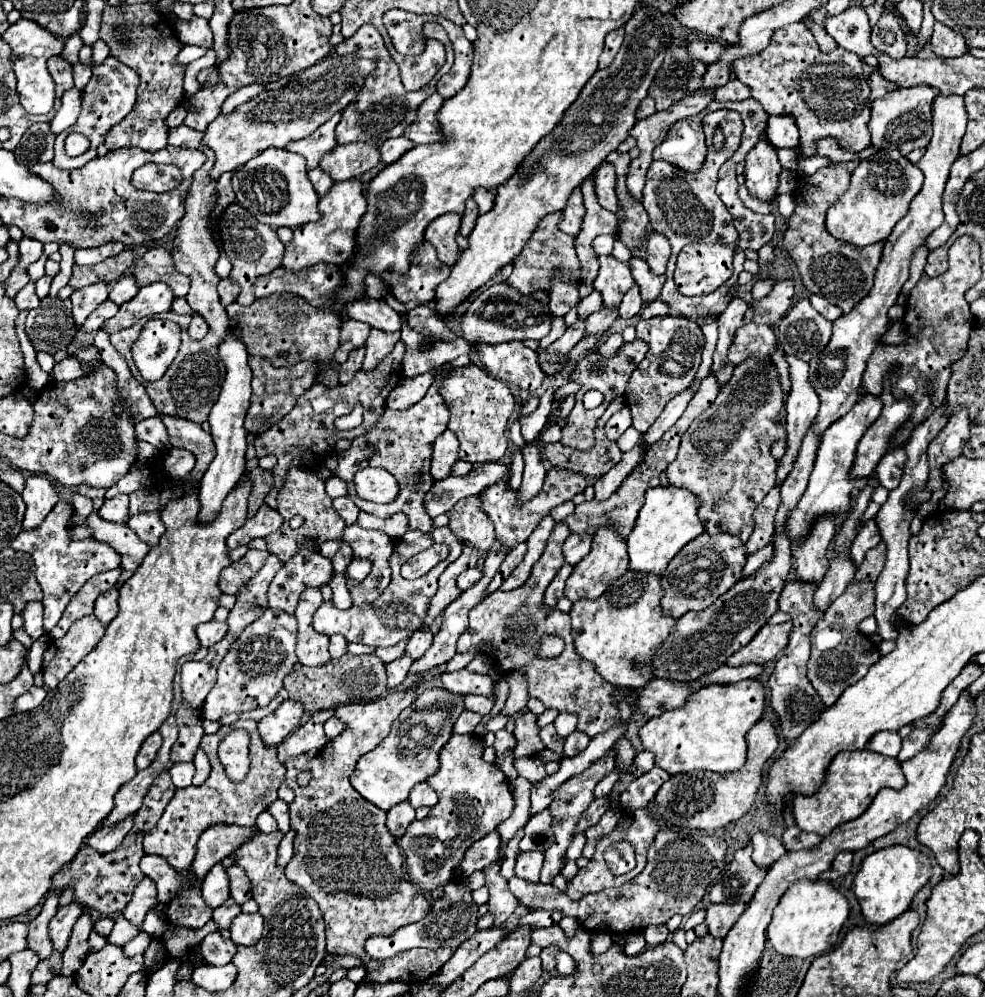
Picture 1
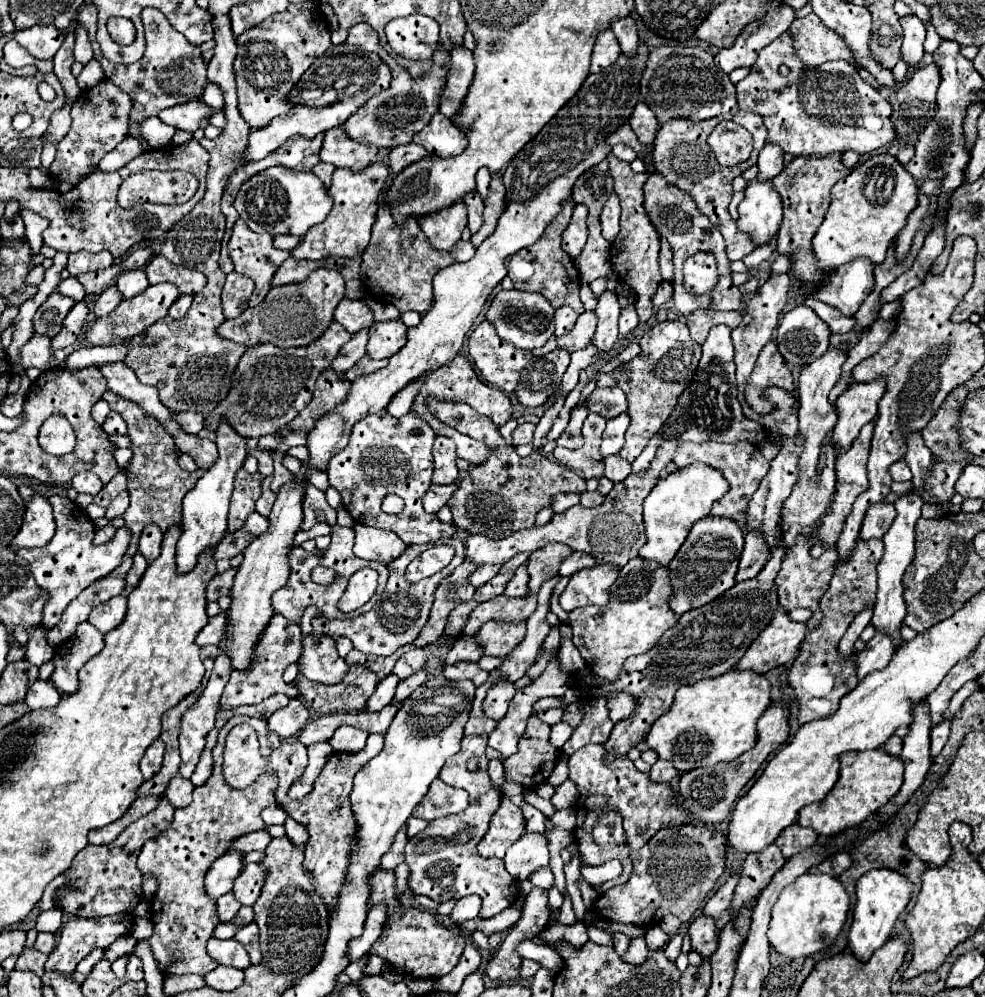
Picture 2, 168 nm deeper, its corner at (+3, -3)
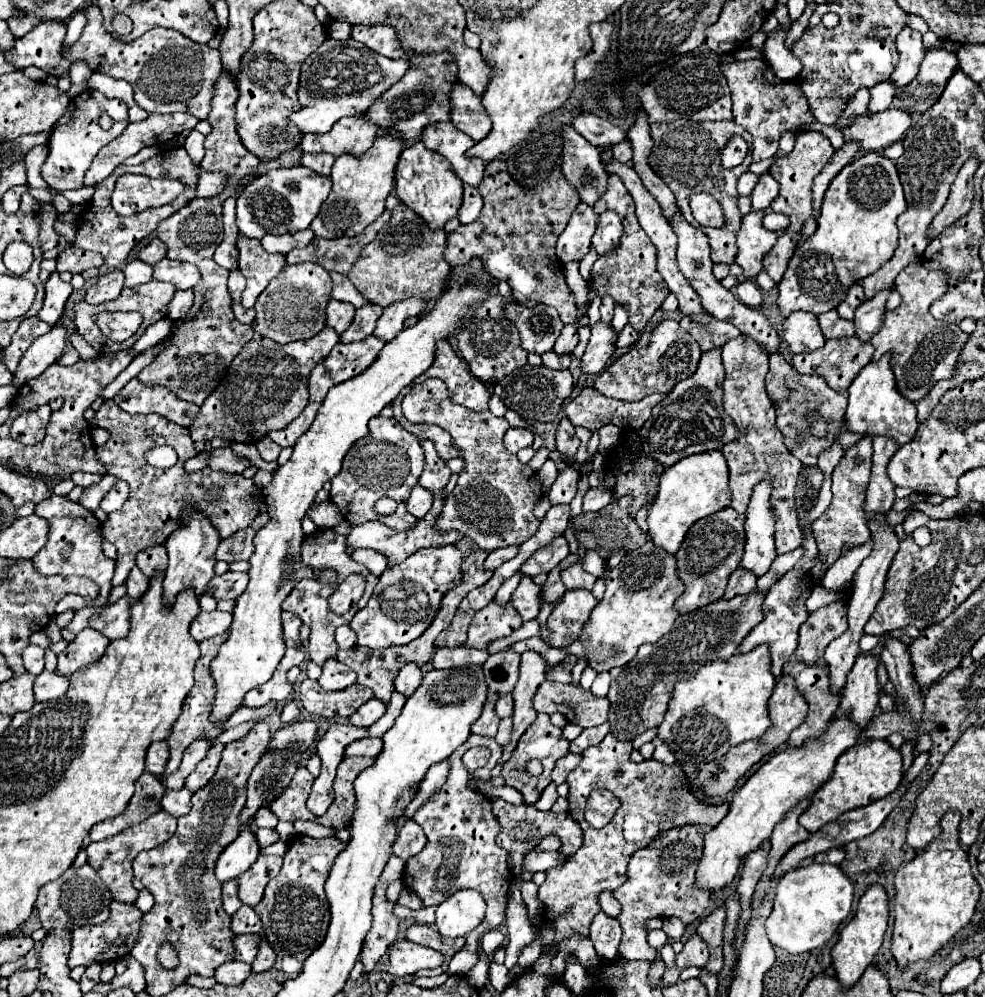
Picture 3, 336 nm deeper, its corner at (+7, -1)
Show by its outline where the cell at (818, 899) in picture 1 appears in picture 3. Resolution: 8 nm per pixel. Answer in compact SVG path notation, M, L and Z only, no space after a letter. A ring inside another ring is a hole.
M812 863L808 867L798 867L794 871L784 873L778 879L776 895L774 895L774 909L772 909L772 913L770 913L768 921L766 921L766 933L768 933L770 943L774 947L786 949L788 953L804 953L804 951L812 951L816 947L822 947L836 933L838 925L850 915L852 899L854 899L854 885L842 873L842 869L838 865Z

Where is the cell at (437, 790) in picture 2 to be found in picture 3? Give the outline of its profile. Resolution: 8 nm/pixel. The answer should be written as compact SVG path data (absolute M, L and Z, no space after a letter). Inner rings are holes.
M444 759L444 761L432 765L432 767L428 769L424 781L420 783L420 791L418 791L418 795L416 795L414 801L406 807L406 815L408 815L408 817L412 817L412 815L416 813L416 809L418 809L420 805L424 805L424 801L430 799L432 793L434 793L436 789L440 789L440 787L446 783L446 779L448 779L448 771L450 771L450 759Z

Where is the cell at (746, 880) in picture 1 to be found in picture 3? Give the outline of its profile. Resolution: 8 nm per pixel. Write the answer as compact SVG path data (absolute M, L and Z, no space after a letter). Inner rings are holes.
M720 907L712 915L700 919L700 925L698 925L698 935L708 945L708 951L710 951L710 959L706 963L706 971L712 973L712 975L716 975L720 971L720 967L722 967L722 929L724 929L724 915L726 915L726 909Z

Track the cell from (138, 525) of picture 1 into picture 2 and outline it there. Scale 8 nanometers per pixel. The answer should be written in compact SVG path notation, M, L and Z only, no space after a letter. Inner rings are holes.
M146 525L140 541L138 541L138 551L148 559L154 561L160 555L160 543L162 543L162 531L158 525Z

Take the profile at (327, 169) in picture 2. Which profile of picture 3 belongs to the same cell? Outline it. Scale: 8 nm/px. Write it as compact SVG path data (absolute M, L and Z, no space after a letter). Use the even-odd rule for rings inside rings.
M304 153L304 155L300 157L300 165L312 169L312 171L318 173L318 175L328 177L334 159L336 159L336 157L330 155L330 153Z

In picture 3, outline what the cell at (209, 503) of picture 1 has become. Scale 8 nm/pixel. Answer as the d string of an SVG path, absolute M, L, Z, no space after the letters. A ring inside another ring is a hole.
M186 515L186 519L188 519L186 525L180 527L180 531L176 531L176 535L172 535L172 539L168 539L166 543L168 569L162 581L162 587L164 587L162 599L166 607L172 607L172 603L176 601L176 595L186 589L192 589L194 595L200 599L206 593L210 579L214 577L214 565L216 565L214 551L220 543L220 535L216 535L216 529L208 527L208 523L200 519L200 515Z

